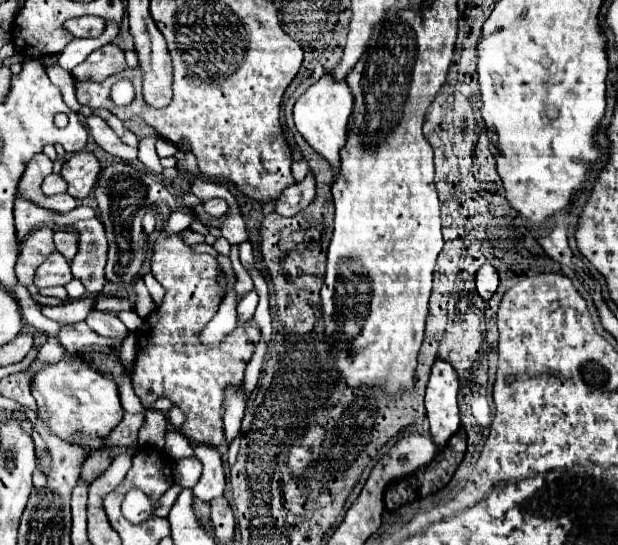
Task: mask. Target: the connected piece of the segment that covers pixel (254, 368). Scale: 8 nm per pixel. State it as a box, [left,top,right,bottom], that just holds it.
[243,338,267,396]

